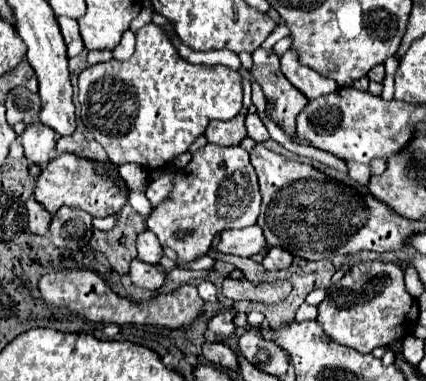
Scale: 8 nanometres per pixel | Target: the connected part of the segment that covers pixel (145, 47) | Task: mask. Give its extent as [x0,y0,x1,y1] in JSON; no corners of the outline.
[79,24,241,170]

